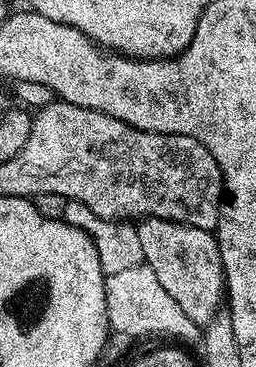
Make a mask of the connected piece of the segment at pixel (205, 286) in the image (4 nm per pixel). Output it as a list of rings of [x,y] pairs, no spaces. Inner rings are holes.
[[[144,217],[137,225],[137,239],[141,239],[143,264],[150,267],[153,275],[157,275],[161,287],[169,291],[169,296],[176,301],[177,307],[181,307],[181,311],[185,311],[185,315],[189,315],[189,319],[195,325],[200,327],[208,325],[215,318],[215,314],[220,312],[222,305],[219,304],[224,304],[225,301],[223,264],[216,234],[210,229],[166,221],[160,217]]]

